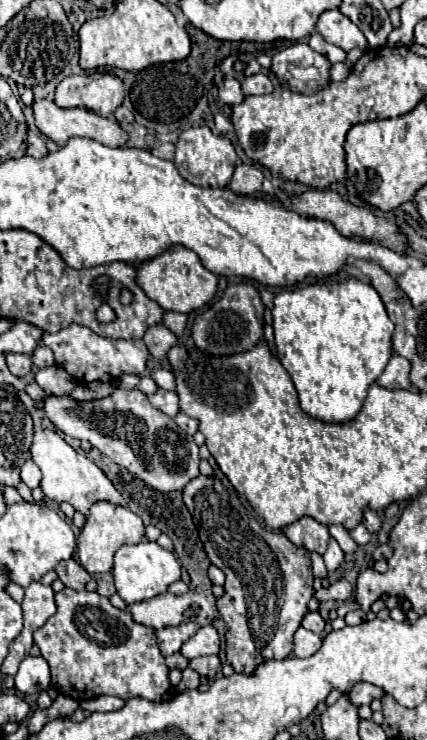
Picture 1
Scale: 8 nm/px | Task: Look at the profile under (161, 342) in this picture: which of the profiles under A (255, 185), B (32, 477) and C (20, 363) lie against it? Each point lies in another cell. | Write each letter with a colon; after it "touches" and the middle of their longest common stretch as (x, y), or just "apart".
A: apart
B: apart
C: apart

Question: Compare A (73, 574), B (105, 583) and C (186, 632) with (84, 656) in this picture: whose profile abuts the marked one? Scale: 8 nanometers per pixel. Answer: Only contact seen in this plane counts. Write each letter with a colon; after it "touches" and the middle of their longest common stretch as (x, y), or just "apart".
A: touches (74, 589)
B: touches (102, 595)
C: touches (158, 645)

